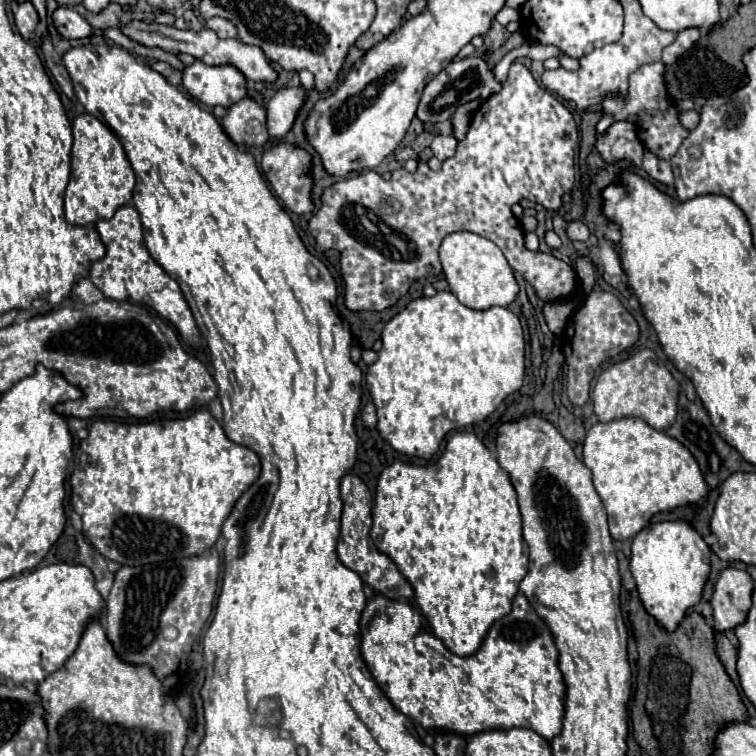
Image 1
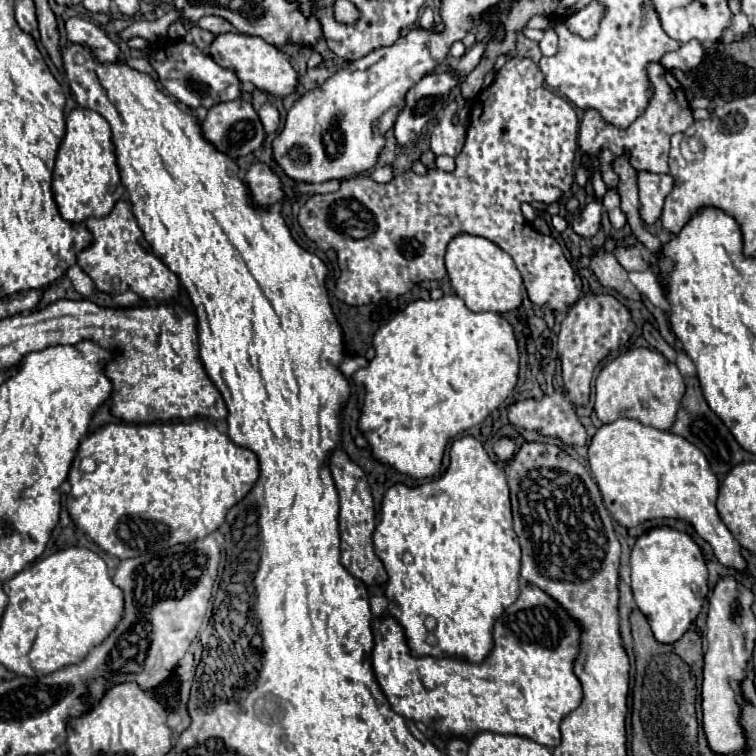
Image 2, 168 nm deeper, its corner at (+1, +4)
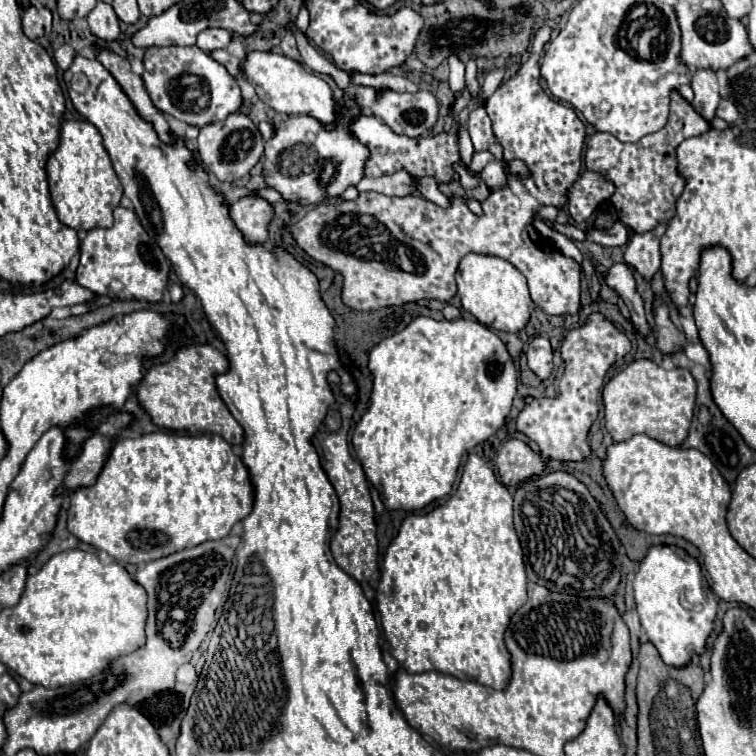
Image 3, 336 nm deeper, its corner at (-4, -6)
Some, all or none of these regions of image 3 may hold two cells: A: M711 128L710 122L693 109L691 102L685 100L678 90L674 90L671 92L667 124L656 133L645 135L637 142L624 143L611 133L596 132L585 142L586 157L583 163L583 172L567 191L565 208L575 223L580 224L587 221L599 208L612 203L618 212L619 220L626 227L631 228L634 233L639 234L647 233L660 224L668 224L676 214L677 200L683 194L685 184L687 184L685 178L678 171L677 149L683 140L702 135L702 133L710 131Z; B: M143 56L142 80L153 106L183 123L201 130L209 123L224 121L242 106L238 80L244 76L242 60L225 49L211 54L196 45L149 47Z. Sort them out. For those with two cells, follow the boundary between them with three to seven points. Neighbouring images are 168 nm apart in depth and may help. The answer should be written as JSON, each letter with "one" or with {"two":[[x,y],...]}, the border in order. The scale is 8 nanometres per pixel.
{"A":{"two":[[583,167],[585,166],[599,172],[614,185],[615,190],[609,200],[610,202]]},"B":{"two":[[210,56],[217,60],[237,80]]}}

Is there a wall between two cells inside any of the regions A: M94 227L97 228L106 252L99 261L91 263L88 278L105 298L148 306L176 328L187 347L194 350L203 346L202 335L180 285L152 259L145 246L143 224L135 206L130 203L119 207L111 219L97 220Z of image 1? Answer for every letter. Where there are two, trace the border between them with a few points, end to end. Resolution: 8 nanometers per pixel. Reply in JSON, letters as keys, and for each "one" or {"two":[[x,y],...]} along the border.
{"A":"one"}

